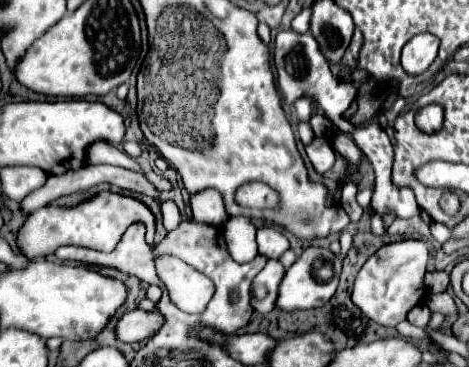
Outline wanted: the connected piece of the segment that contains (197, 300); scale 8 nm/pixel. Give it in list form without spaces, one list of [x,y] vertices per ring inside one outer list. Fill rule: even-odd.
[[[159,256],[155,260],[158,276],[169,294],[171,300],[185,312],[201,312],[213,296],[213,282],[207,280],[201,272],[185,264],[175,256]]]

